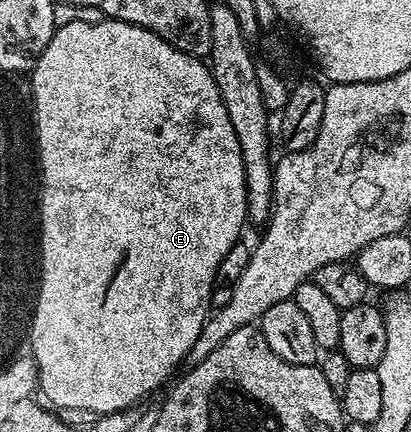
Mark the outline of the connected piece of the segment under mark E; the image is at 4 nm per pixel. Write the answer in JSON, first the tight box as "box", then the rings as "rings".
{"box":[28,18,248,414],"rings":[[[109,18],[94,19],[98,20],[59,23],[52,34],[52,42],[44,46],[44,54],[40,54],[28,76],[33,91],[32,106],[37,110],[41,124],[37,163],[46,186],[46,288],[39,288],[42,308],[36,307],[38,320],[33,329],[38,367],[36,384],[40,392],[42,387],[41,395],[46,395],[55,409],[109,414],[141,405],[141,400],[152,395],[181,366],[182,360],[184,364],[189,357],[208,319],[206,307],[210,304],[210,291],[218,280],[220,262],[224,262],[224,254],[243,239],[242,227],[247,227],[248,217],[240,142],[209,67],[199,57],[189,56],[164,38],[152,34],[152,30]]]}

